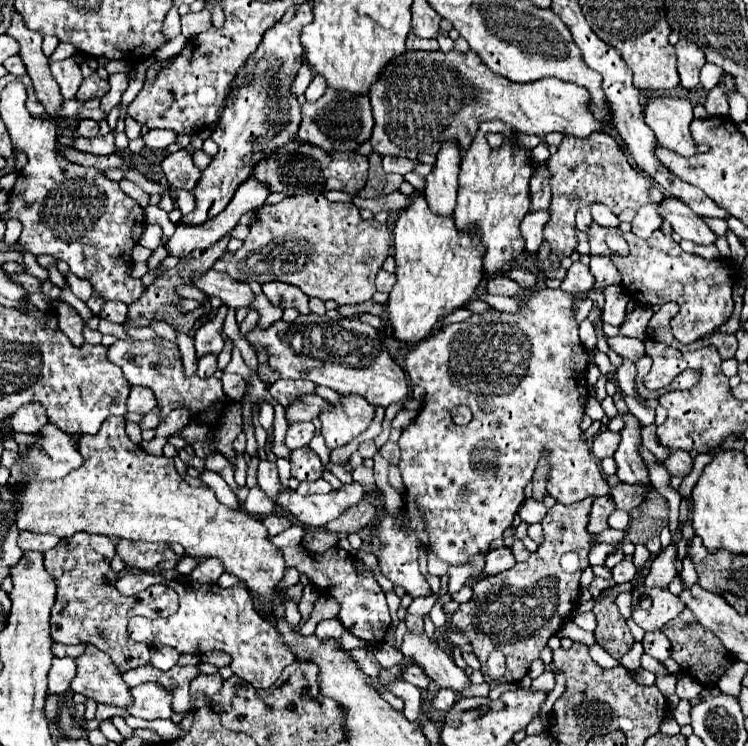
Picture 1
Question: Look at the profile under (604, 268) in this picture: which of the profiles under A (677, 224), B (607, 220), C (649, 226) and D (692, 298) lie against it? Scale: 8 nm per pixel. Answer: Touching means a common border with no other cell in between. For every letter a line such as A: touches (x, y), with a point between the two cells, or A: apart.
A: apart
B: apart
C: apart
D: touches (612, 263)

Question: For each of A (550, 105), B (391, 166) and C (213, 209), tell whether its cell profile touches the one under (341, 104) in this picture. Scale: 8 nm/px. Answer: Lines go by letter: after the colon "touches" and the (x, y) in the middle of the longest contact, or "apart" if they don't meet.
A: touches (372, 117)
B: apart
C: touches (300, 121)

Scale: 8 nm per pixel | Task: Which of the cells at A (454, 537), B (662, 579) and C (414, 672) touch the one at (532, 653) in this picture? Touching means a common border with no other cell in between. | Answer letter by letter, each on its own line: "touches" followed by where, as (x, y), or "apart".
A: touches (575, 501)
B: apart
C: apart

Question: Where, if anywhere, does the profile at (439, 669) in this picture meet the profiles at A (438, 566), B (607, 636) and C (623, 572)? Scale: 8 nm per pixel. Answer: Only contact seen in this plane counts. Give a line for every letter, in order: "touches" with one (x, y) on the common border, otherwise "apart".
A: apart
B: apart
C: apart

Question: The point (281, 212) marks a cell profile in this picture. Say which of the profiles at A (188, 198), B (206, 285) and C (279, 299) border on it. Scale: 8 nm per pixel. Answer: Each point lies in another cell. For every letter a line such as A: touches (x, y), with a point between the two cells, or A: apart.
A: apart
B: touches (229, 276)
C: touches (289, 284)

